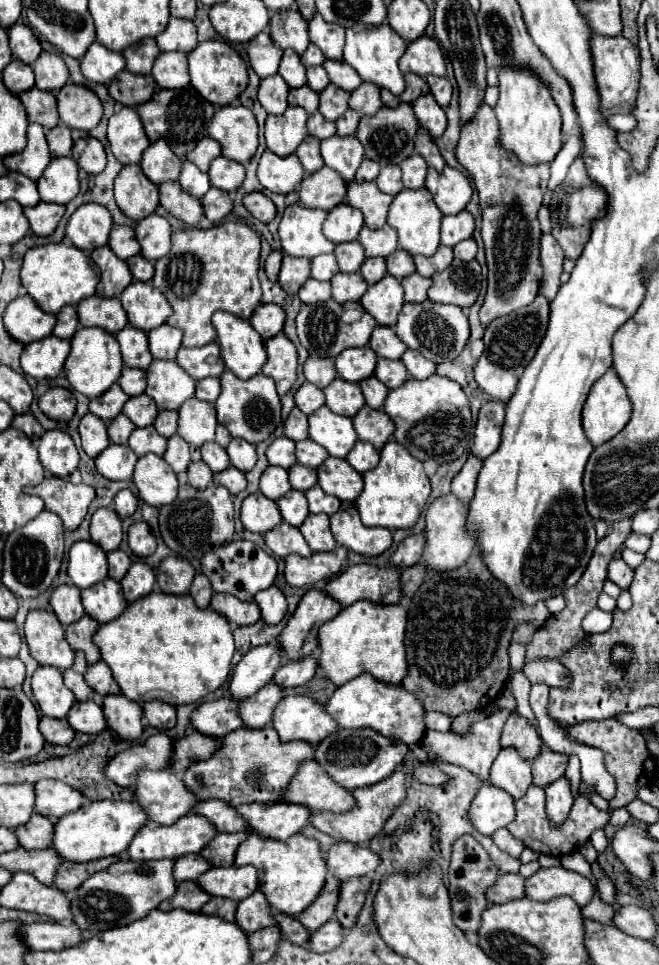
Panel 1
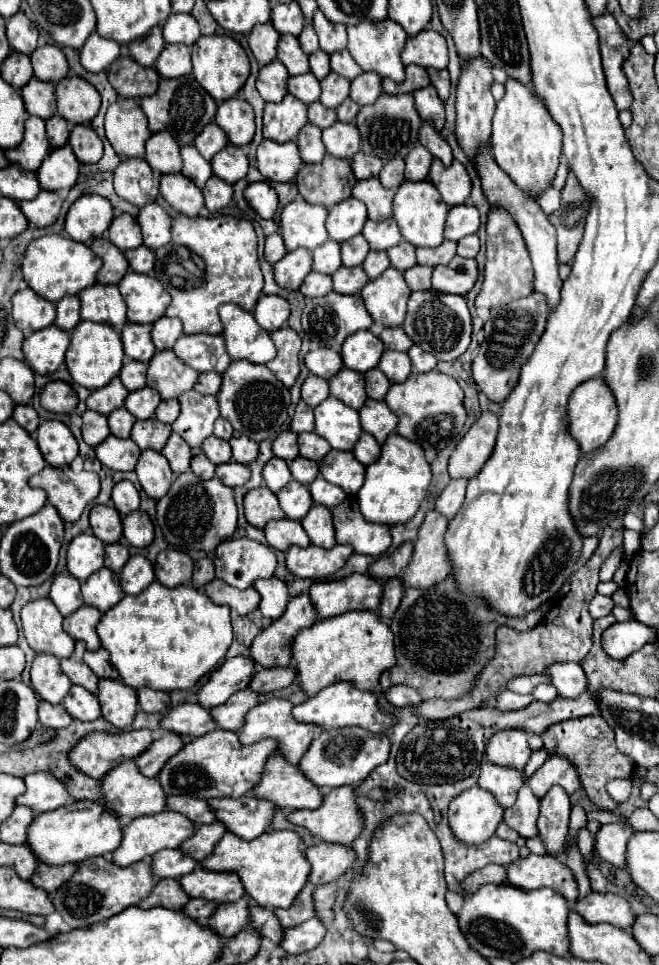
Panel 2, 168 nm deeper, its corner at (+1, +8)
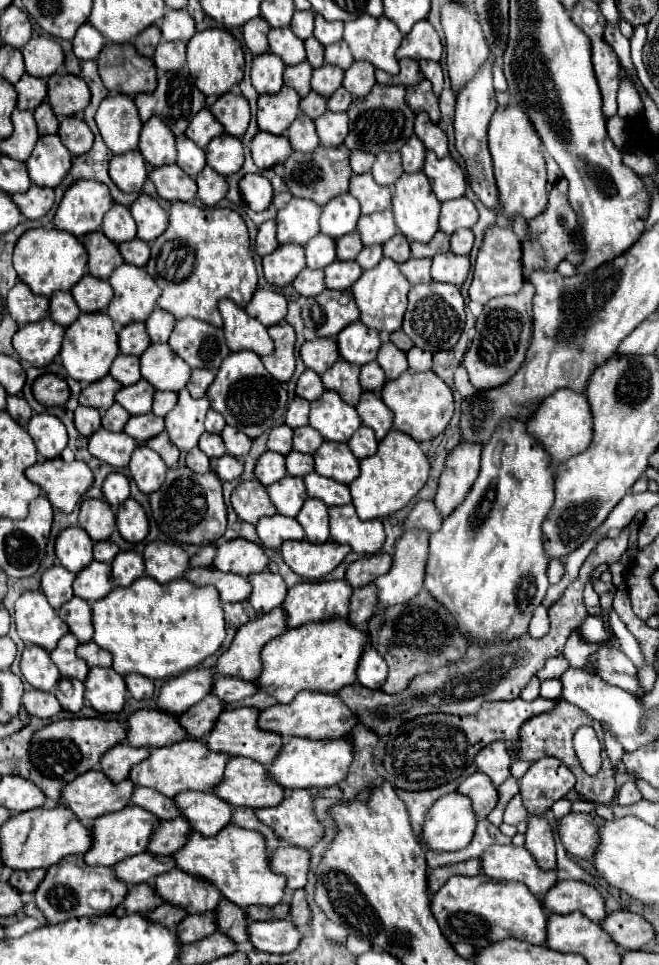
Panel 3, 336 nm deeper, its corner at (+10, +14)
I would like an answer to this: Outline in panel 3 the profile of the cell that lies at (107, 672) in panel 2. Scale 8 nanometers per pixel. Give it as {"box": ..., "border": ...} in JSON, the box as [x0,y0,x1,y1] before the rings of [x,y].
{"box":[76,642,112,668],"border":[[[96,642],[80,644],[80,646],[76,648],[76,654],[78,654],[80,658],[84,658],[90,668],[94,668],[94,666],[110,668],[110,666],[112,666],[112,654],[110,654],[108,650],[102,650]]]}

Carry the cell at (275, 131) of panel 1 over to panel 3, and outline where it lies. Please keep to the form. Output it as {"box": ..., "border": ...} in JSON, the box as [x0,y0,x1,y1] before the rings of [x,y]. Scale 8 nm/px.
{"box":[258,86,300,134],"border":[[[282,86],[278,94],[260,96],[258,98],[260,130],[270,134],[284,134],[288,126],[294,122],[294,118],[298,116],[298,102],[300,96],[288,86]]]}

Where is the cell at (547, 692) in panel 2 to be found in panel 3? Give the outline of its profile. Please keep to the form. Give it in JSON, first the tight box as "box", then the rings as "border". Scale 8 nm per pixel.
{"box":[540,678,562,700],"border":[[[556,678],[544,680],[540,686],[540,696],[546,700],[556,700],[556,698],[560,698],[560,690],[562,690],[562,684]]]}

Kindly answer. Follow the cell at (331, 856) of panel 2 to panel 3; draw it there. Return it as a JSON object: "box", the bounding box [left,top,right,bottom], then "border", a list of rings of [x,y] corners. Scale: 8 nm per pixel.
{"box":[270,846,312,890],"border":[[[280,846],[270,856],[270,868],[278,874],[284,874],[288,886],[296,890],[296,888],[304,888],[308,882],[310,858],[312,856],[308,850],[302,850],[298,846]]]}

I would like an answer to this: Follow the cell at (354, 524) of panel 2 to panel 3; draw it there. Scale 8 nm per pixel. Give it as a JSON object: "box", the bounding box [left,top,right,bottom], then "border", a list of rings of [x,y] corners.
{"box":[330,504,384,554],"border":[[[352,504],[330,508],[330,538],[348,544],[354,552],[376,554],[384,544],[380,520],[360,520]]]}

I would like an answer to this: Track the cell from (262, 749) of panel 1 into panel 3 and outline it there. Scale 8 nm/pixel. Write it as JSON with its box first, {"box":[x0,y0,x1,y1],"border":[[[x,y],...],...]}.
{"box":[128,738,230,798],"border":[[[188,738],[188,740],[176,742],[172,746],[152,748],[150,756],[132,768],[128,778],[136,786],[148,786],[158,792],[164,790],[160,794],[166,794],[172,798],[184,790],[194,790],[192,786],[216,786],[222,780],[228,760],[230,760],[228,754],[214,754],[214,750],[206,750],[206,742]]]}

